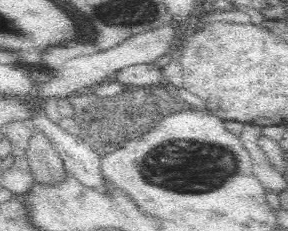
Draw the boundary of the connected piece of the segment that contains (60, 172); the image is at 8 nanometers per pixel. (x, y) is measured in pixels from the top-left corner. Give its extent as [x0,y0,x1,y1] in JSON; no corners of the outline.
[25,128,64,183]

